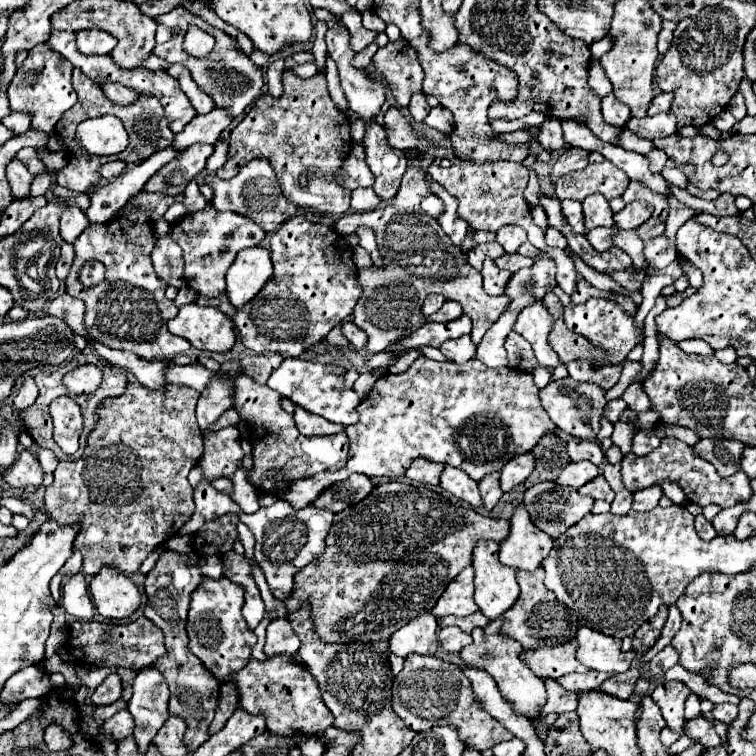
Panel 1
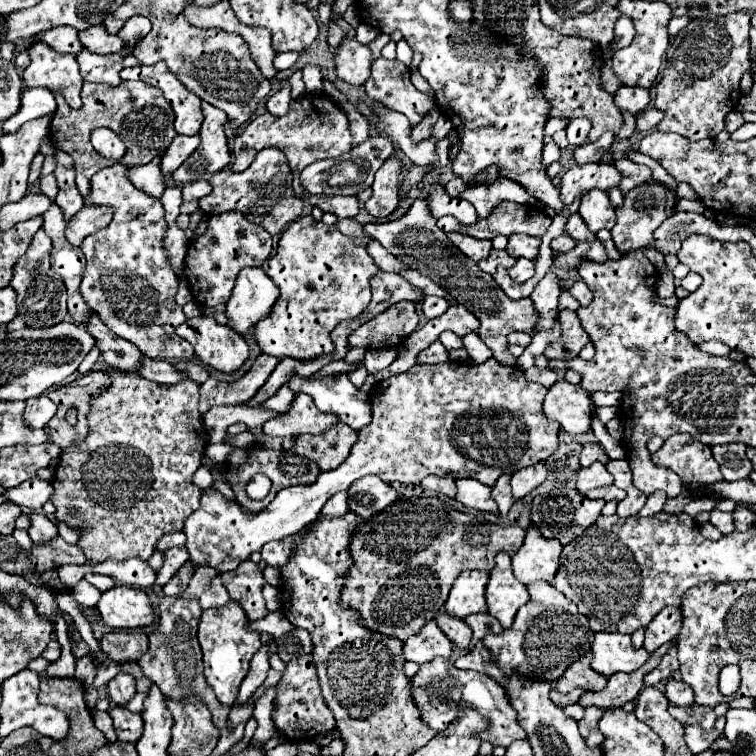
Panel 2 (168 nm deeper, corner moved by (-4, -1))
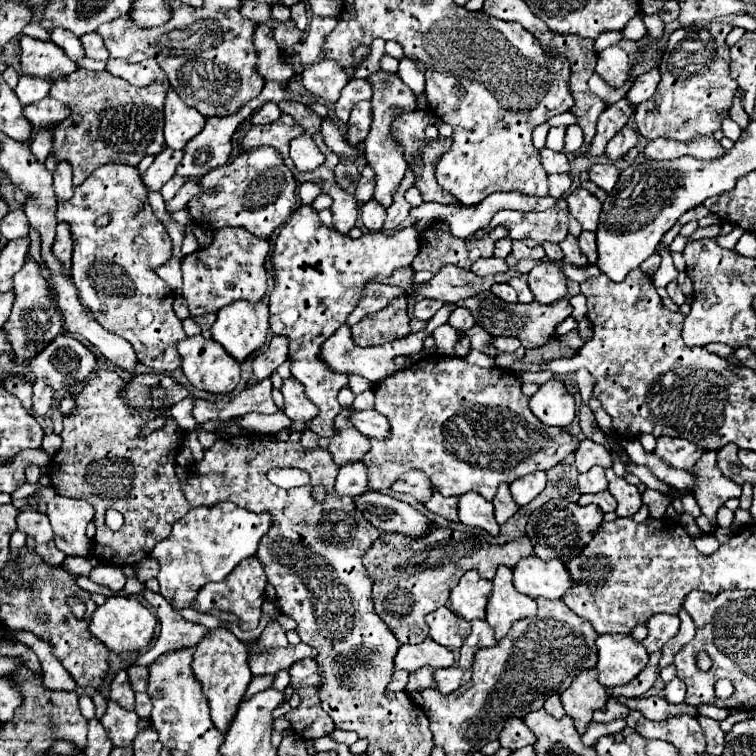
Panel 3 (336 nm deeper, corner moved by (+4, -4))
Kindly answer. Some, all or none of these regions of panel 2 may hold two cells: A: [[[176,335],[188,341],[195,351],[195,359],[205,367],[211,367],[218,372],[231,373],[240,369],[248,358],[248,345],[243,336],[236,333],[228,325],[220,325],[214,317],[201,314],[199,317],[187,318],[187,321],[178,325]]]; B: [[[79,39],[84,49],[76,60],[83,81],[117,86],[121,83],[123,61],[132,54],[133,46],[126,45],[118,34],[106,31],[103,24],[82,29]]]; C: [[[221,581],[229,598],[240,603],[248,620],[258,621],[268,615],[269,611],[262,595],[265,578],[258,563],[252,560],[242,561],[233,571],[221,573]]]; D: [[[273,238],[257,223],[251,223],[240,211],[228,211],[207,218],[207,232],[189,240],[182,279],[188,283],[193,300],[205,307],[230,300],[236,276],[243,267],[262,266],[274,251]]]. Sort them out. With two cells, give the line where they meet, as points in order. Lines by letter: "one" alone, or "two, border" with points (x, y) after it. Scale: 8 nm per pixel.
A: one
B: two, border (124, 43), (118, 51), (103, 55), (84, 48)
C: one
D: one

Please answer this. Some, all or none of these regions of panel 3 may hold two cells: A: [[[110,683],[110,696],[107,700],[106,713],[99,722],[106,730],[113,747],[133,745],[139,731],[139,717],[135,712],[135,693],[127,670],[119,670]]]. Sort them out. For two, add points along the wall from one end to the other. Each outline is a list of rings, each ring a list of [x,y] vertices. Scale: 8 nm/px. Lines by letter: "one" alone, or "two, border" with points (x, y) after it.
A: two, border (109, 699), (113, 699), (125, 709), (134, 711)

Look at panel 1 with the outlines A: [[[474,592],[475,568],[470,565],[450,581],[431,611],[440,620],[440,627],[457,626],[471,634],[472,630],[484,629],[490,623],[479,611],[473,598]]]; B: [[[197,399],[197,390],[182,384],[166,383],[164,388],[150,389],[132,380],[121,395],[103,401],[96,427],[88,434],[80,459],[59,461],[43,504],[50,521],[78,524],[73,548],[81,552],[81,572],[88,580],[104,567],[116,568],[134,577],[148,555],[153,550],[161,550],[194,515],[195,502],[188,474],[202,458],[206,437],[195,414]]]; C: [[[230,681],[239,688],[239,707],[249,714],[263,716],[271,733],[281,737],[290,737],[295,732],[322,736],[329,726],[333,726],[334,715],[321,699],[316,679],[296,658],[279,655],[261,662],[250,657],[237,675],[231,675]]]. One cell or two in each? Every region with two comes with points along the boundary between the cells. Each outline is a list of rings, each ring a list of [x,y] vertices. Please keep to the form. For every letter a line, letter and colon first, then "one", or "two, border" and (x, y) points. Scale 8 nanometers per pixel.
A: two, border (478, 611), (463, 616), (450, 614), (440, 620)
B: one
C: one

